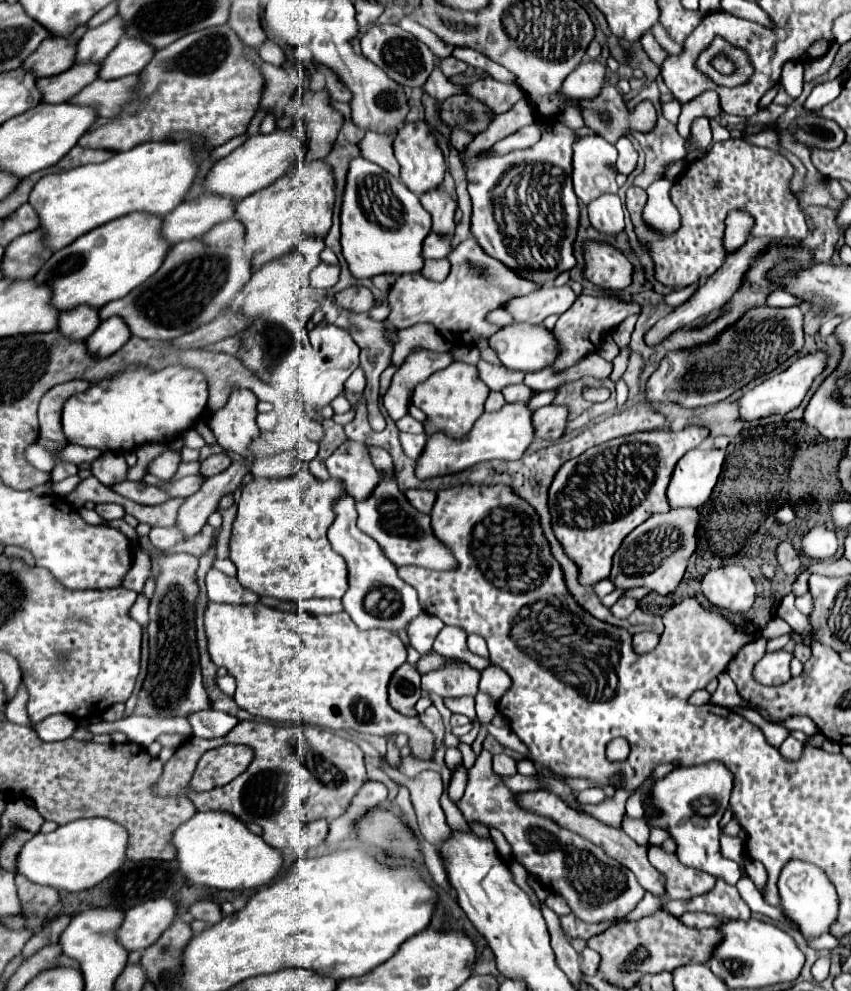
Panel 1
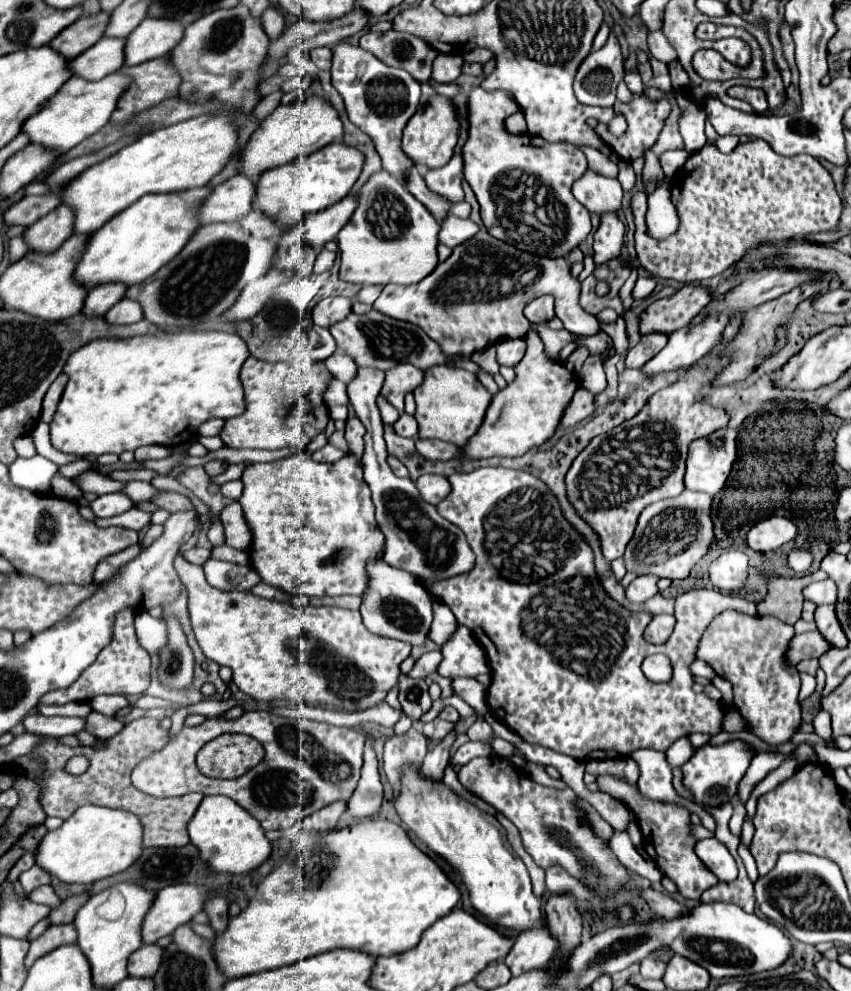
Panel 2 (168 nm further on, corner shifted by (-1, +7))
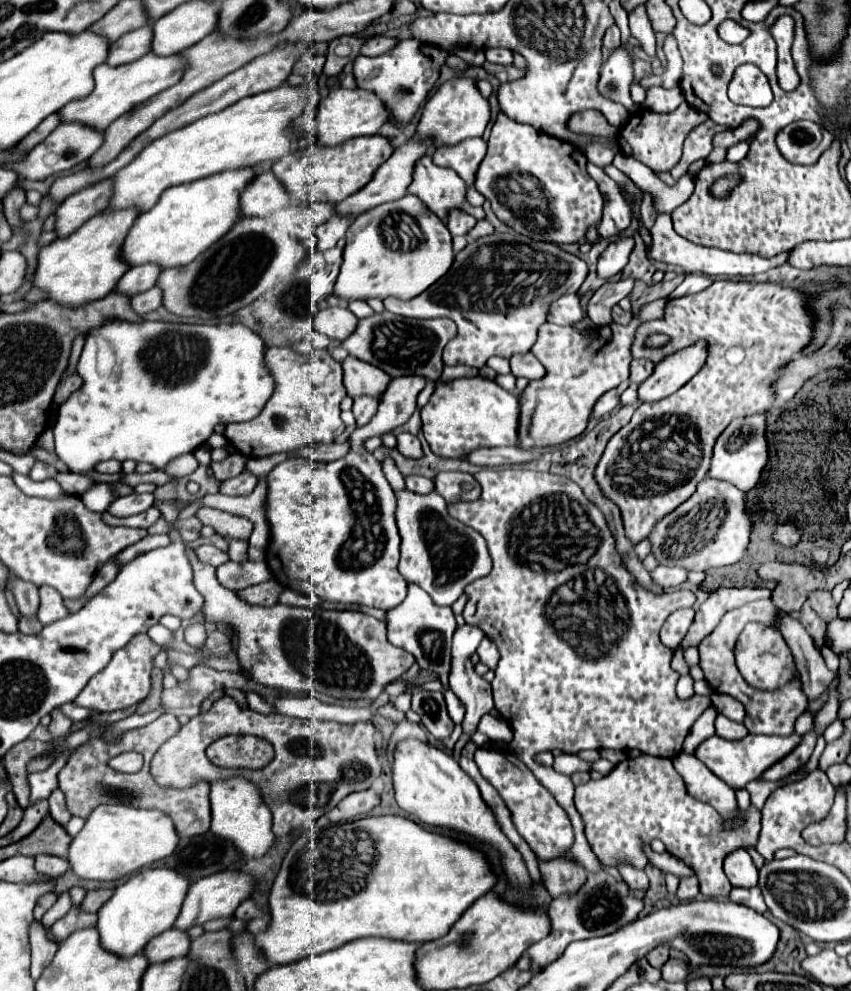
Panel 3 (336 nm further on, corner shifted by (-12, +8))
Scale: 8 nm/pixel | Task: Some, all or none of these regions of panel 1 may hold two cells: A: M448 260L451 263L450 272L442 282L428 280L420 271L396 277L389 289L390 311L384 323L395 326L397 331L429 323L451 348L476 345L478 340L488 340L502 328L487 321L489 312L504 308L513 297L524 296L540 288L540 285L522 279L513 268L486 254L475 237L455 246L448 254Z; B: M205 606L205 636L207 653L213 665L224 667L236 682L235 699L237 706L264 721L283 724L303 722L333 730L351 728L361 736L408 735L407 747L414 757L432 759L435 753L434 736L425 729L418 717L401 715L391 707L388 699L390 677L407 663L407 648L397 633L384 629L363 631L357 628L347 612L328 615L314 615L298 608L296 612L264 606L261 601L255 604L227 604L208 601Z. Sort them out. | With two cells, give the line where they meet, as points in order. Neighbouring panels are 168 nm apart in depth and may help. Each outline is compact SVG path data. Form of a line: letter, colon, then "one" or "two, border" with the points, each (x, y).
A: one
B: one

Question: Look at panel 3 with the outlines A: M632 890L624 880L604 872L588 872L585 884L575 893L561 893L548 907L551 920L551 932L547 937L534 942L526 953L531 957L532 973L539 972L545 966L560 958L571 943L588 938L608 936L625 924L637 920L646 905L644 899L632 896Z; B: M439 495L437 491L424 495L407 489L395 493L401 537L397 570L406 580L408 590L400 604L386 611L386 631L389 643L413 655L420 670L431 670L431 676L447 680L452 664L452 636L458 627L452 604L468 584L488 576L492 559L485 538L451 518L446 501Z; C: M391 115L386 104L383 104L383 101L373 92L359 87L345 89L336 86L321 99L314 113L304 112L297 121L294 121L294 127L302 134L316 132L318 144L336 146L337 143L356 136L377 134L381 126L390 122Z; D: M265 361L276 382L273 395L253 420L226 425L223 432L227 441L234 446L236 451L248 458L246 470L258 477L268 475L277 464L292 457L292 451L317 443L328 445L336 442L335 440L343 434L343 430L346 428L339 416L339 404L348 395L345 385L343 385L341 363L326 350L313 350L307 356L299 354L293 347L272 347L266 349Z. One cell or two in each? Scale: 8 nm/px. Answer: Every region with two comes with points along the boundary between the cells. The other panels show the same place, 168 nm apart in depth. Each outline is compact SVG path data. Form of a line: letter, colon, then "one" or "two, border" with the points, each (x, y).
A: one
B: two, border (408, 585), (415, 583), (435, 603), (451, 607)
C: one
D: two, border (291, 453), (278, 452), (262, 457), (248, 458)

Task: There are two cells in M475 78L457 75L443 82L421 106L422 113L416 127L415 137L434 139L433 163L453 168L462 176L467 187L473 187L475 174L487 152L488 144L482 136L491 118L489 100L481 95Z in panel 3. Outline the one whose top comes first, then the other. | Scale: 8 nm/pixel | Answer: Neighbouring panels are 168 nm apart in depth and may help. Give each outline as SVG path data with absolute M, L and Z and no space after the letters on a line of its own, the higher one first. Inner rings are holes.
M457 75L443 82L421 106L415 137L432 137L434 146L453 145L470 137L482 137L491 118L489 100L481 95L475 78Z
M470 137L457 144L442 145L432 153L436 166L453 168L462 176L467 187L473 187L475 174L487 152L488 144L482 137Z

